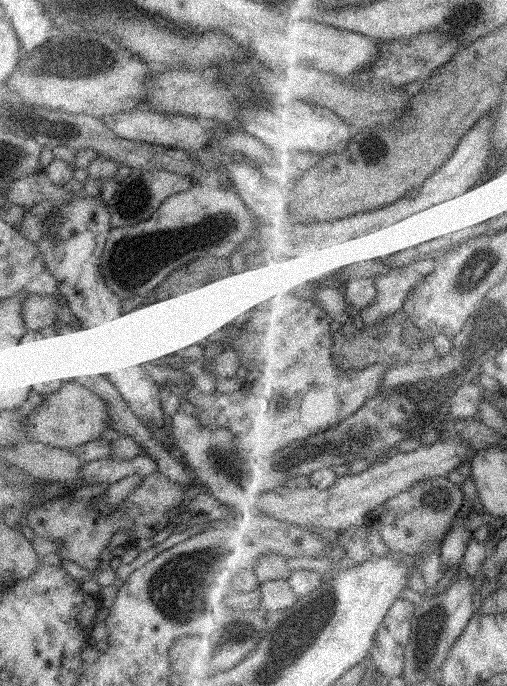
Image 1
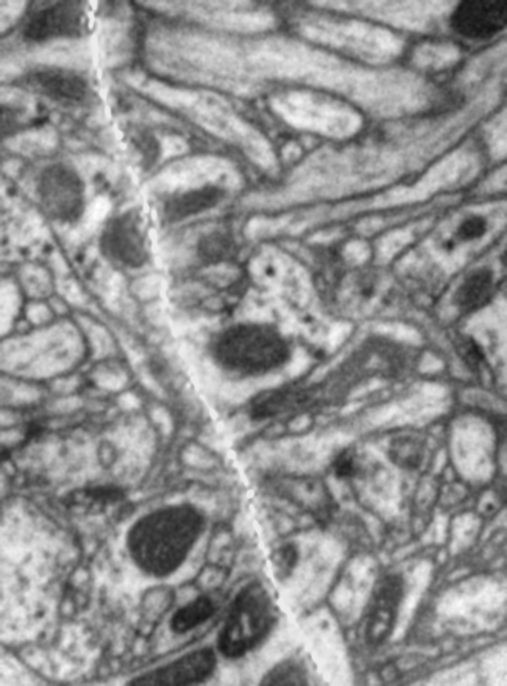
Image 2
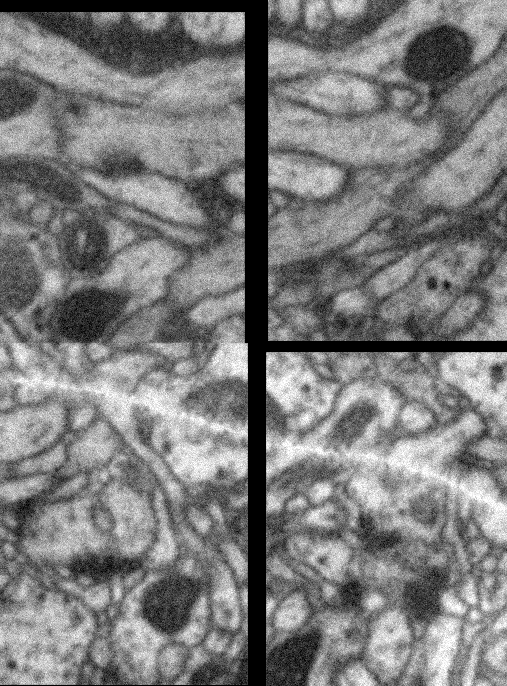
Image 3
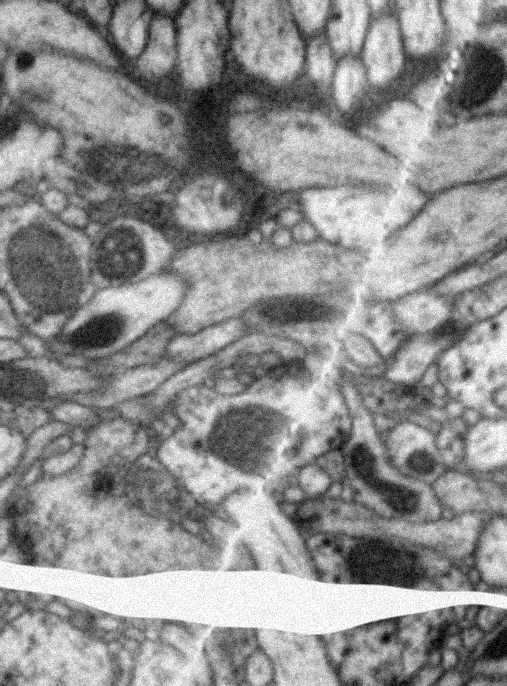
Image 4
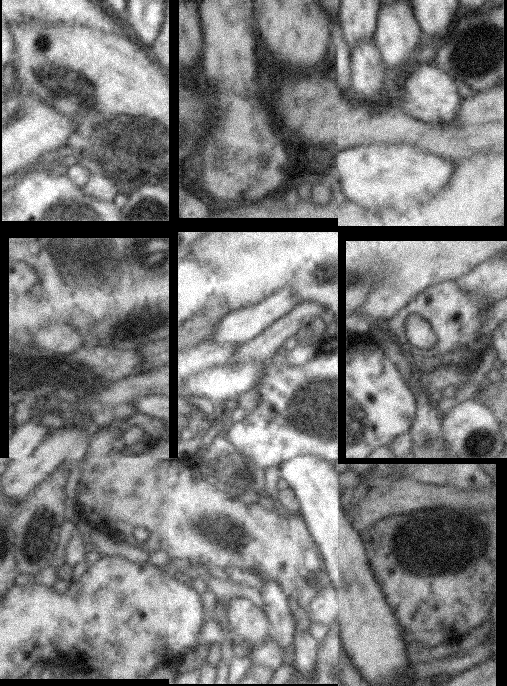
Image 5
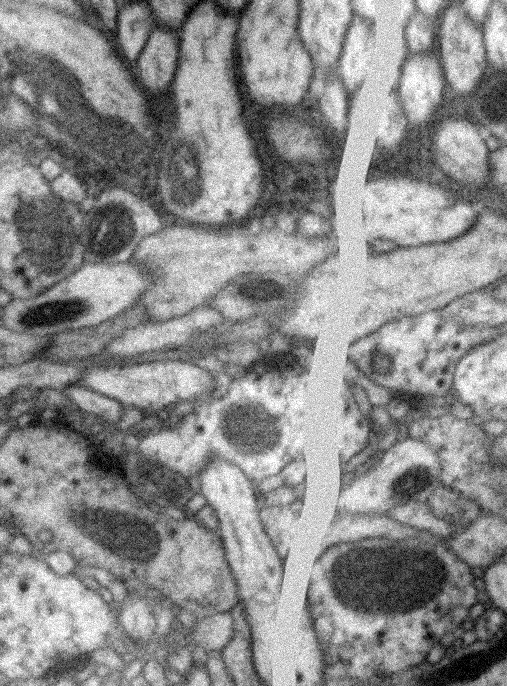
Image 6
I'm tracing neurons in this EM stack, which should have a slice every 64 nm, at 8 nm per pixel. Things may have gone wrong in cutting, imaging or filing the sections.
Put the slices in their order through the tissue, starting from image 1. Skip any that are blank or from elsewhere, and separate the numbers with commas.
1, 2, 3, 4, 5, 6

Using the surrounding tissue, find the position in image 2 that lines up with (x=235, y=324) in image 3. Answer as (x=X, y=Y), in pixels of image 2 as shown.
(x=276, y=250)

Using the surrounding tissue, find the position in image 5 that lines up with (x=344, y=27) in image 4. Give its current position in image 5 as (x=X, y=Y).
(x=353, y=0)

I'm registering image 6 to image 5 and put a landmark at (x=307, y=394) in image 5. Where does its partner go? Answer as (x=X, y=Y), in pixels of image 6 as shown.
(x=229, y=409)

